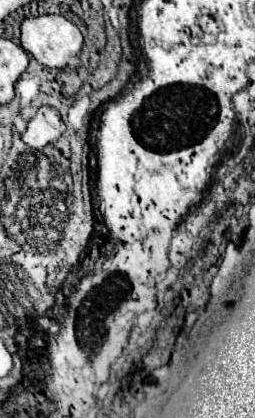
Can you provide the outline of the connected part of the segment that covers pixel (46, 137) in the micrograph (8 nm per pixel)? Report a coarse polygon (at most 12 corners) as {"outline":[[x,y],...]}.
{"outline":[[45,105],[27,123],[21,139],[33,149],[65,131],[59,111]]}

